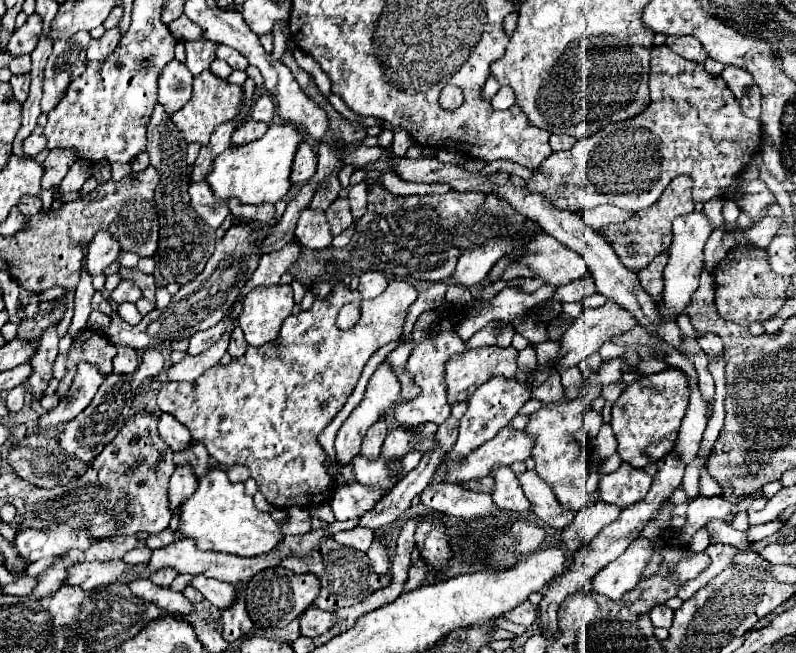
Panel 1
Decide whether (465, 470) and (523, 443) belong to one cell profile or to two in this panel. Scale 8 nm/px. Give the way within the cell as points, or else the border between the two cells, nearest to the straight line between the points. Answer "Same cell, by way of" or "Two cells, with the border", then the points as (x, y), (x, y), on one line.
Same cell, by way of (494, 455)

